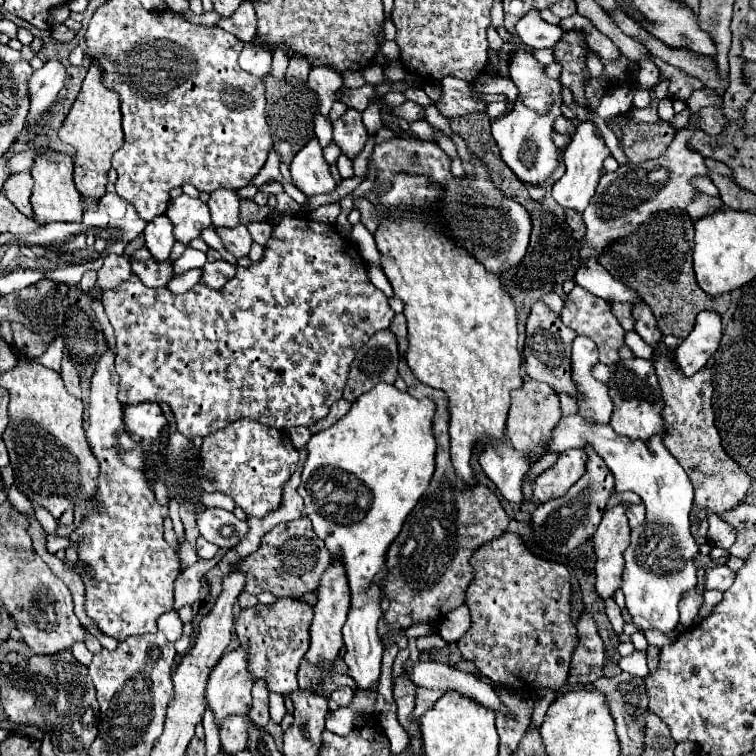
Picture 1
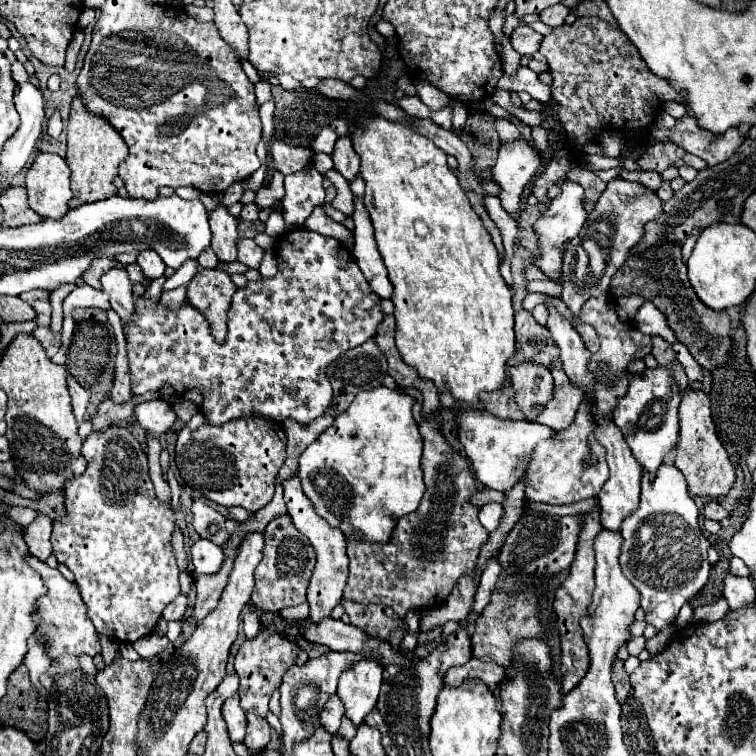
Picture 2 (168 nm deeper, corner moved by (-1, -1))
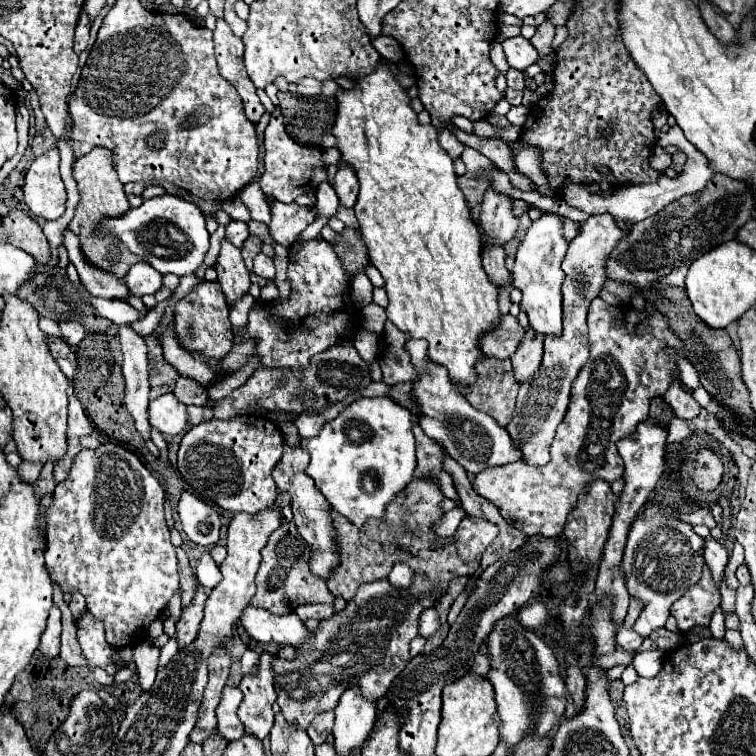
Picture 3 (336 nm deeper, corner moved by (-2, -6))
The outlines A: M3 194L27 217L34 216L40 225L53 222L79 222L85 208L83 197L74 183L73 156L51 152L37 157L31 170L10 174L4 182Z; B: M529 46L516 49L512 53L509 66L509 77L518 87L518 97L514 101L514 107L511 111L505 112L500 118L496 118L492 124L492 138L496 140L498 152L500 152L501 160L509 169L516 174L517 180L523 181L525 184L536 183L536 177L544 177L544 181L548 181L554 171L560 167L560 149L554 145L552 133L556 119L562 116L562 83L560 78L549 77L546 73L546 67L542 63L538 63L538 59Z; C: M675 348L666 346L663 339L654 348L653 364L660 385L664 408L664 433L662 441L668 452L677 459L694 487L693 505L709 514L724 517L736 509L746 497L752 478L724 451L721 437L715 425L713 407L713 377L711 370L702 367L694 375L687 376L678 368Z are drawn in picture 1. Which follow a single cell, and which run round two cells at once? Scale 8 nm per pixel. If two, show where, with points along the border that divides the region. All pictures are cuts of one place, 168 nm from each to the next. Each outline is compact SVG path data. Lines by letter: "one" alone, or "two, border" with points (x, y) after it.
A: two, border (31, 170), (33, 184), (29, 200), (33, 215)
B: one
C: one

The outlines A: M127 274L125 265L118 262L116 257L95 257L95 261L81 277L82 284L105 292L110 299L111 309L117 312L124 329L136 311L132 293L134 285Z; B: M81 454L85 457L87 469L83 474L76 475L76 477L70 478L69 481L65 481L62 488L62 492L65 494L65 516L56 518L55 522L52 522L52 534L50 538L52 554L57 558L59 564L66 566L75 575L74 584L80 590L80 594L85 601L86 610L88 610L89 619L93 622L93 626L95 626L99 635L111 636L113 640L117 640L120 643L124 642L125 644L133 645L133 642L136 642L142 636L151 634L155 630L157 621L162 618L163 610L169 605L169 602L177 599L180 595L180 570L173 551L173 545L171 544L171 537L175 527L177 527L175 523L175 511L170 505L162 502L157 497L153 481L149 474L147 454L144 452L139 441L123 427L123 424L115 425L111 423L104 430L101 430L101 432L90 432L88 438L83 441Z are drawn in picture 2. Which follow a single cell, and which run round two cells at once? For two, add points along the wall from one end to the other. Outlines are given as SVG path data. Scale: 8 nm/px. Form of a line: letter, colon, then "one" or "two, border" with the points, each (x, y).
A: two, border (124, 268), (113, 267), (107, 270), (100, 278), (102, 289)
B: one

